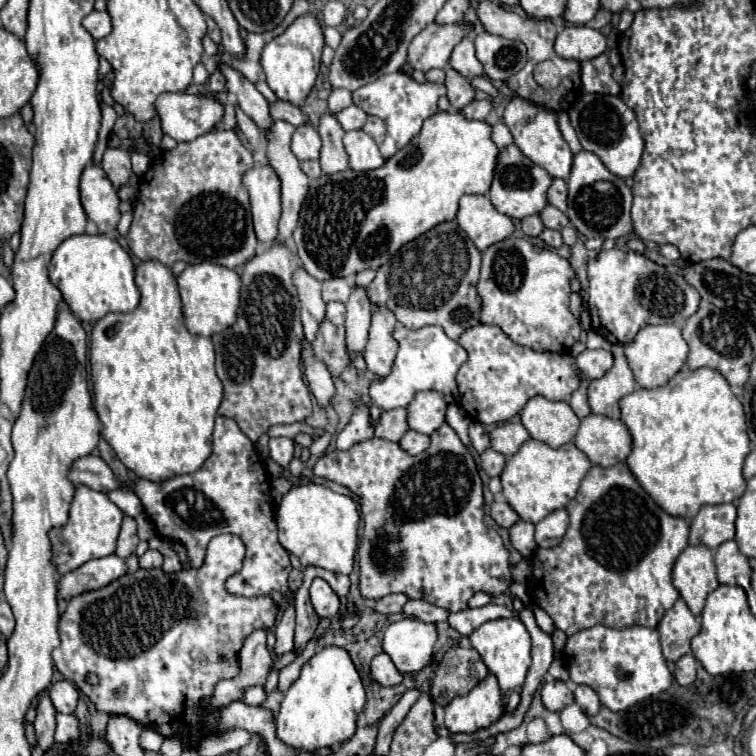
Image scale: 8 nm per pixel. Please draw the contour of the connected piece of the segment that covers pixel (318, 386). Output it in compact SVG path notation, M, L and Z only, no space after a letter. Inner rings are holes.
M304 341L304 349L302 349L302 357L306 359L306 377L308 377L308 385L312 395L316 397L320 407L328 407L336 395L336 387L334 387L334 379L330 375L330 371L314 359L312 347Z

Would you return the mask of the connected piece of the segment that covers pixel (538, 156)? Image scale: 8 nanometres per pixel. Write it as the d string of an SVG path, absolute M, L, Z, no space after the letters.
M512 99L506 109L504 109L504 123L510 129L514 143L518 145L518 149L538 167L546 169L550 177L562 177L568 179L570 175L570 167L572 167L572 151L568 147L568 143L562 139L560 129L558 129L558 121L556 121L556 113L548 111L540 105L528 103L524 99Z

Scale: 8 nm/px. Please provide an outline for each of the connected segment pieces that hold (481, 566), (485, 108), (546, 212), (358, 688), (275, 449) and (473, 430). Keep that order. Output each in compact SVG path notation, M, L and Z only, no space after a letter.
M448 423L432 433L430 439L432 443L424 453L410 457L410 461L396 461L396 445L372 437L352 445L348 451L326 453L316 461L314 475L348 487L360 503L364 531L358 543L358 565L364 599L378 601L390 593L406 593L410 599L422 599L456 613L468 609L470 597L478 591L486 591L492 597L502 595L510 587L512 575L500 535L482 521L482 481L472 455Z
M472 101L468 103L464 109L460 109L460 113L464 113L464 117L468 117L468 121L482 121L488 117L492 109L492 103L490 101Z
M546 205L546 207L542 209L540 219L542 219L544 227L550 227L550 229L562 229L562 227L566 227L566 225L570 223L568 217L566 217L560 209L556 209L556 207L552 207L552 205Z
M326 647L302 667L300 677L284 693L280 713L276 715L276 735L282 743L298 751L316 753L322 747L336 749L356 731L358 709L364 703L364 685L350 655L340 647Z
M276 437L270 439L270 457L280 463L282 467L288 467L288 463L294 457L294 441L286 437Z
M478 421L470 423L468 433L470 433L472 445L474 445L474 449L476 449L478 453L482 453L482 451L486 451L486 449L490 447L490 441L488 441L488 431L484 429L484 425L482 425L482 423L478 423Z

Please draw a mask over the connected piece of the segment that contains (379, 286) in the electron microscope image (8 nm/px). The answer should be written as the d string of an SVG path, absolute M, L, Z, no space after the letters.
M446 221L406 243L390 259L390 267L386 263L378 269L366 293L372 307L384 305L384 309L392 309L394 317L406 329L440 325L448 337L458 339L466 329L478 325L480 319L480 299L476 293L478 275L480 251L456 221Z

